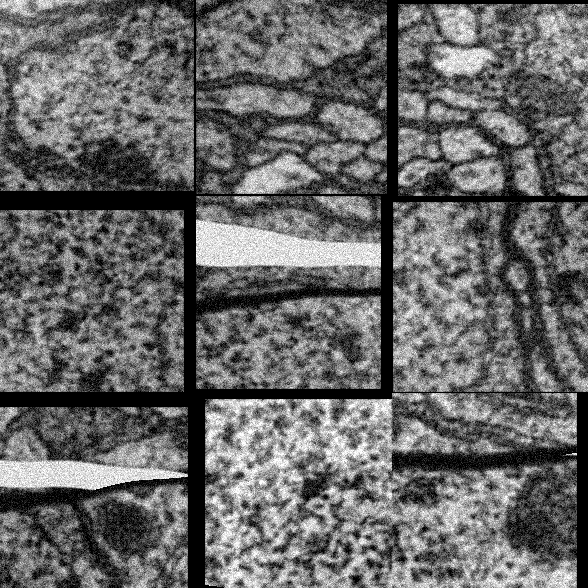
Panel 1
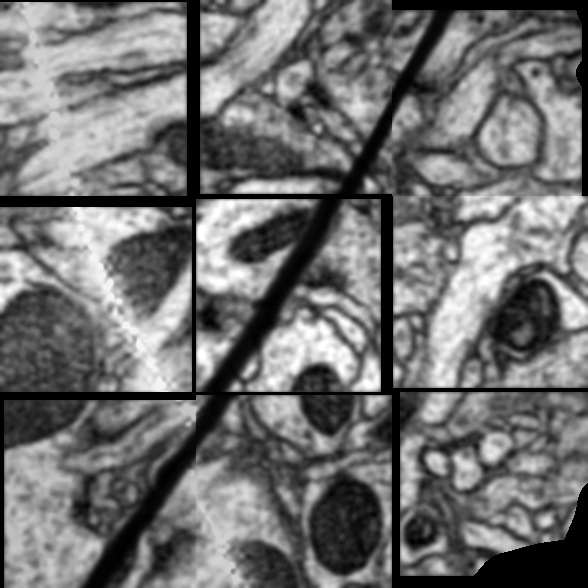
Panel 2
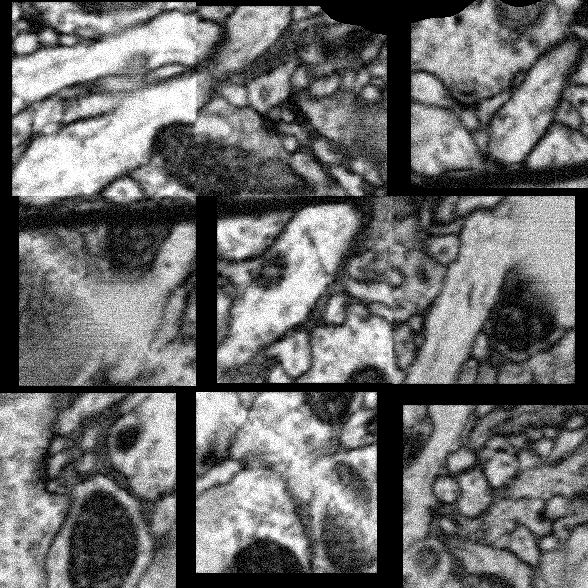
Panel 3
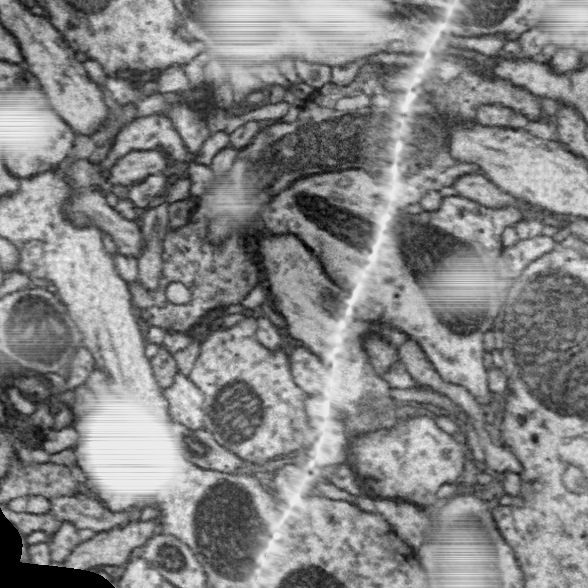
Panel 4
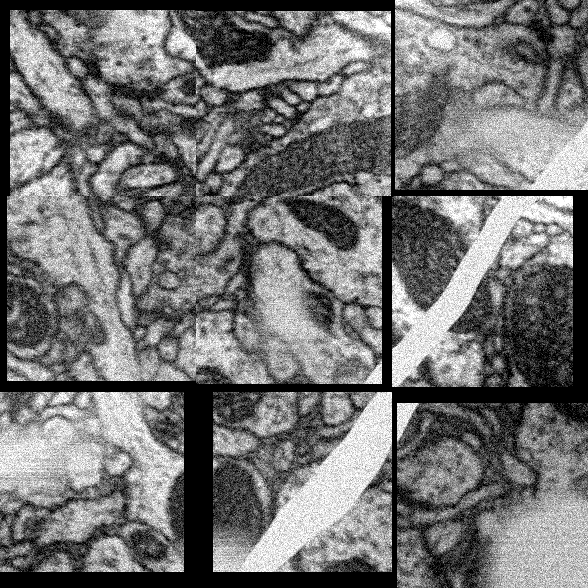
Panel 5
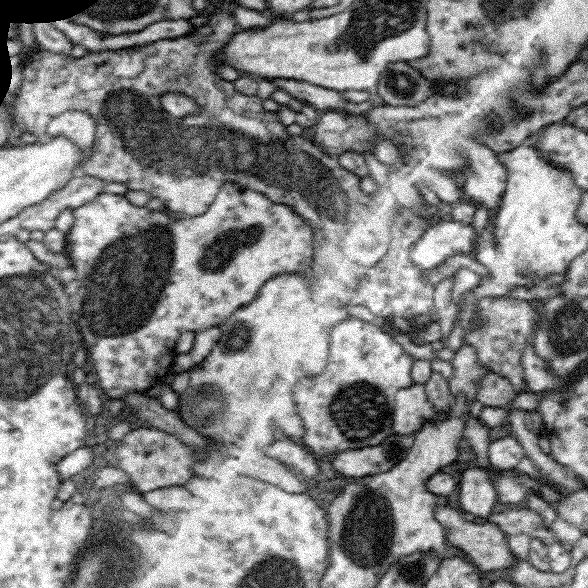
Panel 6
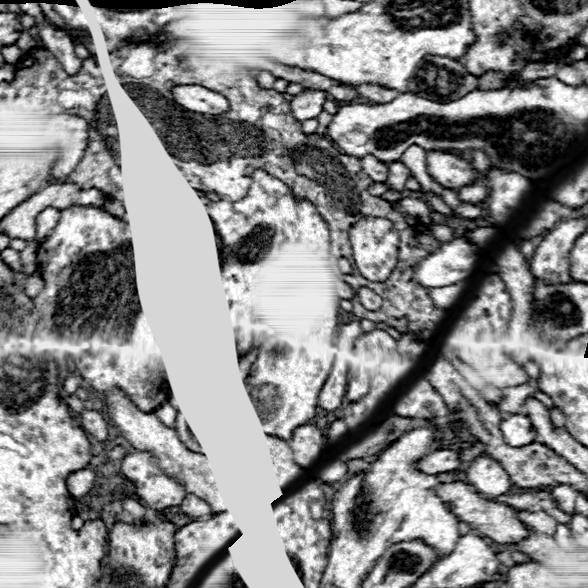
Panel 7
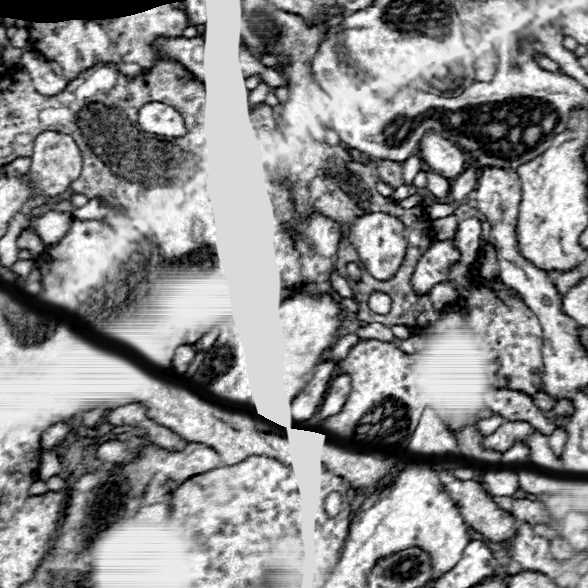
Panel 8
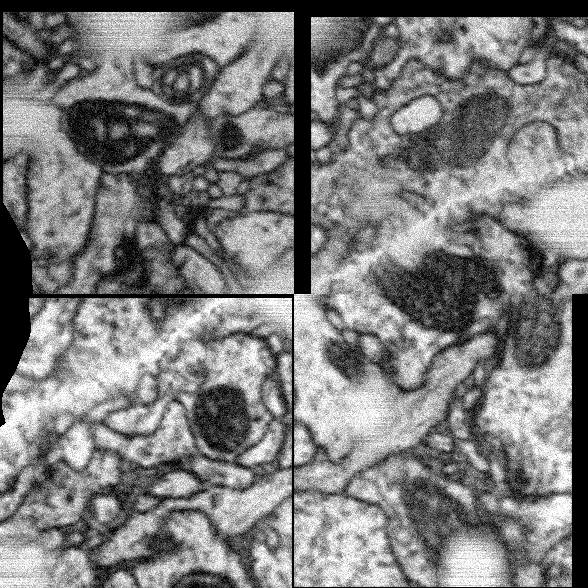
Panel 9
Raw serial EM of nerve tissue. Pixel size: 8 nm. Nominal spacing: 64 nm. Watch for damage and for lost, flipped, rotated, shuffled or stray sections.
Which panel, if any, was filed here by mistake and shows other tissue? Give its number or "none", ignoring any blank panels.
1

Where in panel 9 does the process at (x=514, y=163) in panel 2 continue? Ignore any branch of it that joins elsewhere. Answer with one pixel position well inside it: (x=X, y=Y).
(x=8, y=183)

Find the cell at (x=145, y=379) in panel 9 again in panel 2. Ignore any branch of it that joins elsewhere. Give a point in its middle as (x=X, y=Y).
(x=353, y=332)

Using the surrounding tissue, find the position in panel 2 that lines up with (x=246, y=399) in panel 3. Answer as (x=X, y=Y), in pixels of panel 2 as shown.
(x=245, y=405)

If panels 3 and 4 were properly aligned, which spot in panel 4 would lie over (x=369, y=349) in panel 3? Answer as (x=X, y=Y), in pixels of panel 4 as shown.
(x=232, y=365)

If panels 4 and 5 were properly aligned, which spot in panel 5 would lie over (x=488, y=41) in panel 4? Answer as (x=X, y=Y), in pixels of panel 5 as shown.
(x=481, y=12)

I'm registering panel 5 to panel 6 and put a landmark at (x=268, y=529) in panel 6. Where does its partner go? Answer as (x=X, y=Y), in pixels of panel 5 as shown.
(x=362, y=538)

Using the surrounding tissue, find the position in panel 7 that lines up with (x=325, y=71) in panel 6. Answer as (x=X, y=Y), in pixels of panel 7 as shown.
(x=350, y=66)

